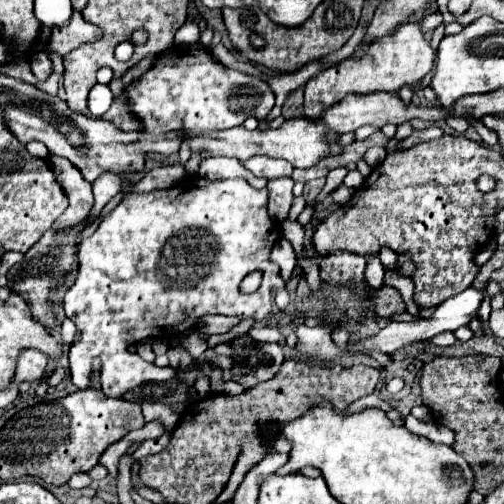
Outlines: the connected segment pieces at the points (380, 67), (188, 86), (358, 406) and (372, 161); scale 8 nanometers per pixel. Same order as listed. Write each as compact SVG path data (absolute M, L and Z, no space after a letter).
M406 23L394 33L382 37L378 43L372 43L362 59L344 59L334 69L328 67L314 75L304 85L304 115L310 121L318 121L322 113L340 103L346 95L368 95L374 91L398 91L404 85L414 85L426 77L434 65L434 51L420 31L420 23Z
M200 43L172 45L166 51L158 53L152 67L146 73L142 73L138 79L134 79L130 85L126 85L124 91L126 91L126 99L130 105L130 113L144 125L142 131L150 135L164 135L170 131L184 131L184 133L200 135L204 131L230 129L230 127L242 125L248 117L264 119L274 107L274 93L264 79L224 67Z
M370 394L352 403L343 413L353 414L368 407L378 407L383 411L388 411L392 409L389 404L381 401L379 398L376 397L376 395Z
M372 147L372 149L368 149L368 153L366 153L366 163L368 163L370 167L376 167L376 165L380 165L380 163L384 161L384 157L386 157L386 149L382 149L382 147Z

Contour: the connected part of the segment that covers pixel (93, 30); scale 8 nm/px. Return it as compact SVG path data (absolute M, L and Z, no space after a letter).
M74 13L72 19L70 19L70 23L68 23L66 27L56 27L56 29L52 29L50 51L52 51L54 55L64 57L64 55L68 55L70 51L78 49L80 45L96 41L96 39L100 37L100 33L102 33L102 31L100 31L98 27L86 23L80 13Z

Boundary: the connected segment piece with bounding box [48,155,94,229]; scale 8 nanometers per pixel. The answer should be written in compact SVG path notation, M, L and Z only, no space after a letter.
M48 155L48 163L50 163L50 169L52 169L56 181L62 185L62 189L66 191L66 195L70 199L70 207L60 215L60 219L52 227L54 229L74 227L74 225L82 223L88 217L88 213L92 211L92 205L94 205L92 187L82 177L82 173L78 173L78 169L74 169L74 165L70 165L70 161L56 157L56 155Z

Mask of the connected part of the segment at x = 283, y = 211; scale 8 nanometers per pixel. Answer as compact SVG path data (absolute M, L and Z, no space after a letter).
M290 177L268 181L268 191L270 191L268 213L276 217L276 221L284 221L284 217L288 217L292 205L292 185L294 181Z

